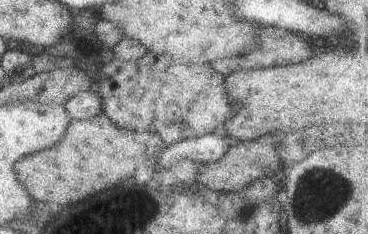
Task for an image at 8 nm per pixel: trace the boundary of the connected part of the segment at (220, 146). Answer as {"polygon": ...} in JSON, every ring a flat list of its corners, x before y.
{"polygon":[[218,128,213,133,203,134,199,137,184,139,167,145,159,154,159,160,154,168,167,167,175,160,182,159,195,160,200,164,214,162,236,143,238,143,236,139,229,139]]}

